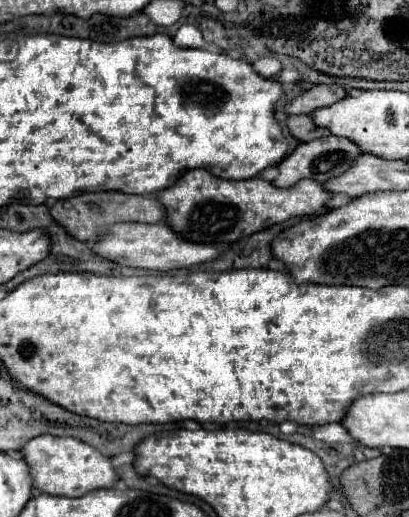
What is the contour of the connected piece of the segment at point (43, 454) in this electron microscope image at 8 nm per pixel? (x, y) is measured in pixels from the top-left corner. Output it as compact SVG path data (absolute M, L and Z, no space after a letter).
M39 435L31 439L23 449L23 459L29 463L33 473L33 485L51 495L65 497L81 497L87 491L113 487L119 481L119 475L111 463L111 457L103 455L99 449L75 437L55 437L55 435Z

